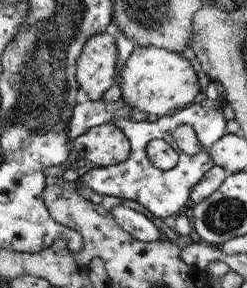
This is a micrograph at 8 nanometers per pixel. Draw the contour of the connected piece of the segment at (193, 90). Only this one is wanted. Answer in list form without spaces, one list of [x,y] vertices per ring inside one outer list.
[[[139,47],[133,50],[127,59],[118,81],[121,88],[121,98],[135,110],[146,112],[151,119],[169,115],[171,110],[177,110],[189,102],[193,102],[195,94],[199,94],[197,73],[193,70],[193,62],[183,54],[177,55],[159,47]]]

